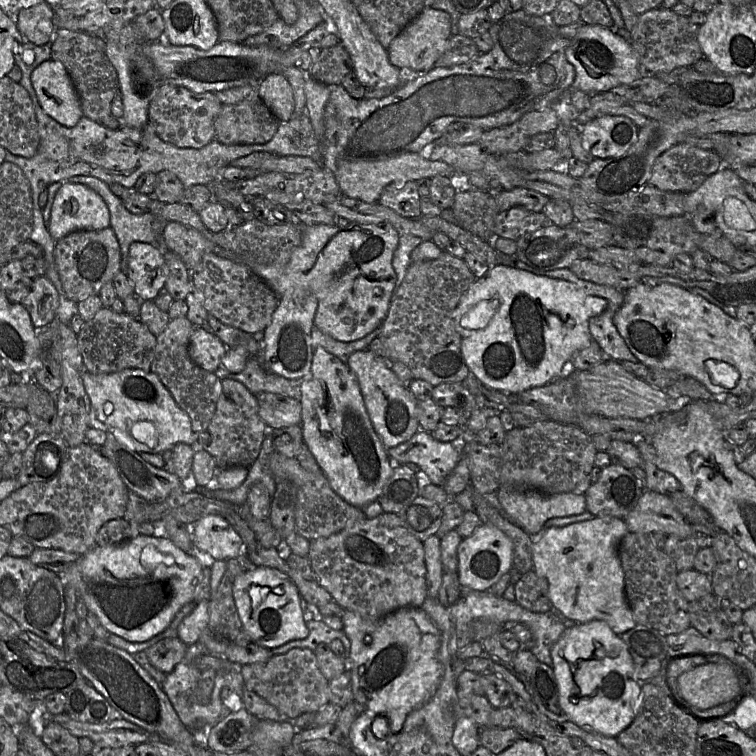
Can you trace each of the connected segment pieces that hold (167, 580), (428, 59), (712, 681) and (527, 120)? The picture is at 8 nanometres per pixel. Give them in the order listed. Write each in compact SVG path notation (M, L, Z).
M134 533L131 538L119 544L108 546L96 545L90 551L82 554L79 559L76 560L71 566L59 572L58 576L64 589L73 588L76 595L83 601L88 611L97 616L100 623L108 632L115 634L129 642L145 642L167 629L175 618L178 611L185 604L193 601L195 588L202 581L202 573L203 567L199 564L197 559L193 555L187 554L177 548L168 538L146 536Z
M431 6L425 8L390 43L386 49L389 61L400 68L429 71L447 48L451 37L451 18L448 13Z
M706 663L679 675L676 701L694 709L712 708L733 697L737 689L736 676L728 664Z
M552 108L530 111L510 125L484 131L477 144L492 155L521 151L532 136L554 133L558 123L558 115Z

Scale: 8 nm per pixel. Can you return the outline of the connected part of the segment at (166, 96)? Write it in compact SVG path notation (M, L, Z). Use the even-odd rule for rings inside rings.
M162 82L148 108L149 124L165 142L179 148L202 148L215 139L215 121L222 108L214 92L195 93L169 82Z

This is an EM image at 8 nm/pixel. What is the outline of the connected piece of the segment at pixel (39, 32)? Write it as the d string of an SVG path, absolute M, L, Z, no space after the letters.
M46 1L35 2L23 7L15 15L15 22L22 36L31 43L44 45L53 43L55 34L55 8Z

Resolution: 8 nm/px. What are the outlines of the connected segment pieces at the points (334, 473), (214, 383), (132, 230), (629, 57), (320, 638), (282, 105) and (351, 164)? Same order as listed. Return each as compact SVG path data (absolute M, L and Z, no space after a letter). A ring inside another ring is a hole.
M321 347L314 349L310 374L299 384L299 399L302 408L300 427L303 443L313 454L334 492L360 509L377 501L393 472L394 462L374 430L360 386L347 364Z
M186 318L171 320L165 330L157 336L155 356L151 372L156 374L171 393L177 405L189 416L192 430L200 433L209 426L220 397L221 381L214 373L196 365L189 356L190 337L195 326Z
M76 175L72 176L67 179L63 179L61 181L57 181L52 183L49 186L48 190L48 201L46 204L45 209L43 209L43 217L44 217L44 223L49 230L49 224L51 221L51 210L54 198L56 196L57 191L60 189L60 187L65 183L80 183L83 185L86 185L87 187L93 189L95 192L97 192L105 201L105 203L108 206L109 212L110 212L110 228L112 228L117 236L117 239L120 244L120 250L121 250L121 270L127 274L128 272L128 256L129 256L129 247L133 242L145 242L145 243L151 243L160 245L162 244L162 234L165 228L166 221L159 220L156 218L152 213L147 212L142 215L134 214L130 212L123 204L123 201L120 197L115 195L111 189L109 188L109 185L105 183L104 181L100 180L99 178L93 177L93 176L85 176L85 175Z
M584 24L570 39L565 55L575 69L573 89L582 90L588 94L610 91L644 76L638 54L630 43L617 34L615 28Z
M304 607L304 620L309 630L309 634L306 638L300 640L290 641L282 646L271 649L274 655L284 654L293 648L307 648L315 651L316 647L320 643L329 644L334 639L339 639L344 645L344 658L347 661L348 669L348 657L351 652L351 643L347 635L343 630L334 630L328 627L321 620L315 620L312 618L312 614L306 613L307 607Z
M280 72L266 75L258 83L258 95L280 122L292 118L295 109L293 89Z
M404 153L383 160L342 159L338 161L334 174L343 195L365 203L377 203L383 190L390 185L402 185L407 181L417 181L422 178L448 177L459 188L468 184L466 175L458 173L452 166L443 161L427 159L420 153Z

